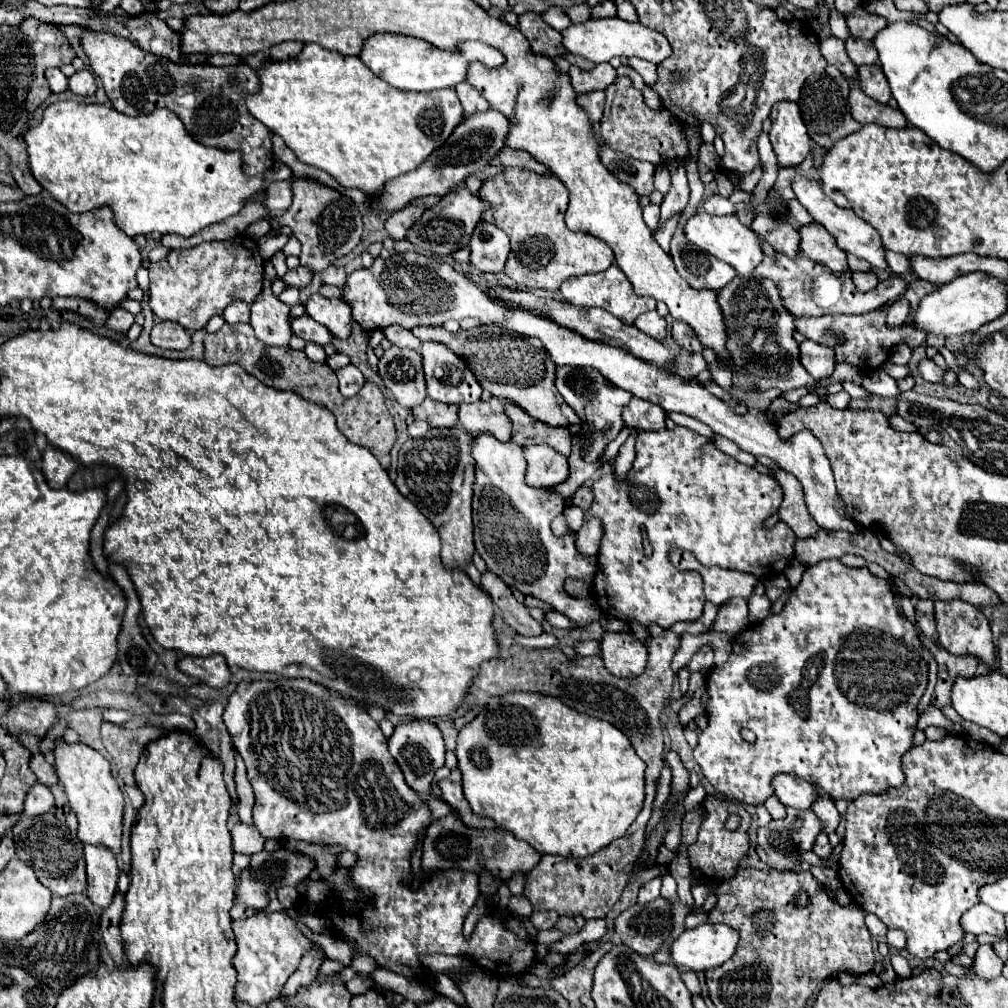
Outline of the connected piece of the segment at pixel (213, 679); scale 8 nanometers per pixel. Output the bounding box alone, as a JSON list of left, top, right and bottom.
[178,654,230,688]

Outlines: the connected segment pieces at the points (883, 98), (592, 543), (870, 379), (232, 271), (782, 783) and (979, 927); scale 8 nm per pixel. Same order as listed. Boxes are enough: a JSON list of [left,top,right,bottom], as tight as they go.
[[858,64,890,104],[576,520,602,556],[862,370,900,398],[148,234,264,332],[772,774,818,810],[960,904,1006,938]]

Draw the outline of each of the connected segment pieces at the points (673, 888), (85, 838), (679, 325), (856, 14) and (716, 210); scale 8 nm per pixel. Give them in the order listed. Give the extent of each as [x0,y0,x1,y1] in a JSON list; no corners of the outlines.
[[661,874,678,900],[54,742,124,856],[672,320,702,352],[846,6,888,40],[702,194,734,216]]

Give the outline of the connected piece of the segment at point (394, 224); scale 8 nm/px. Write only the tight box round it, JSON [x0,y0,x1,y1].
[384,206,424,240]

